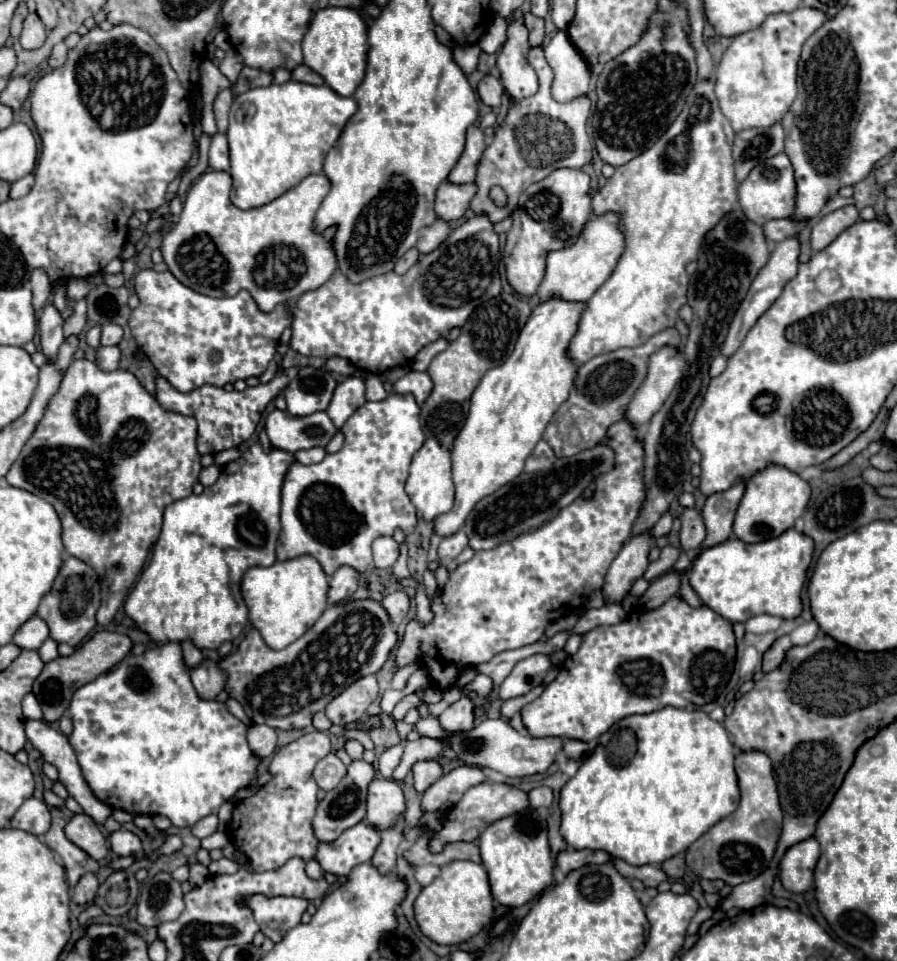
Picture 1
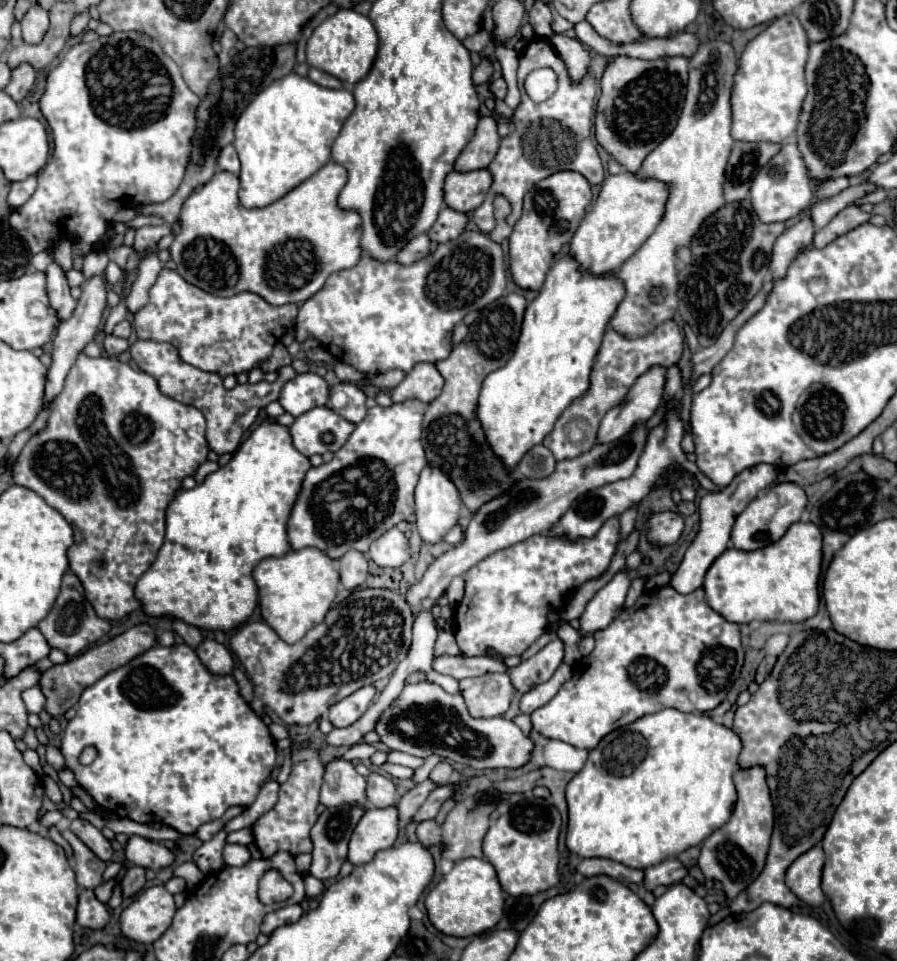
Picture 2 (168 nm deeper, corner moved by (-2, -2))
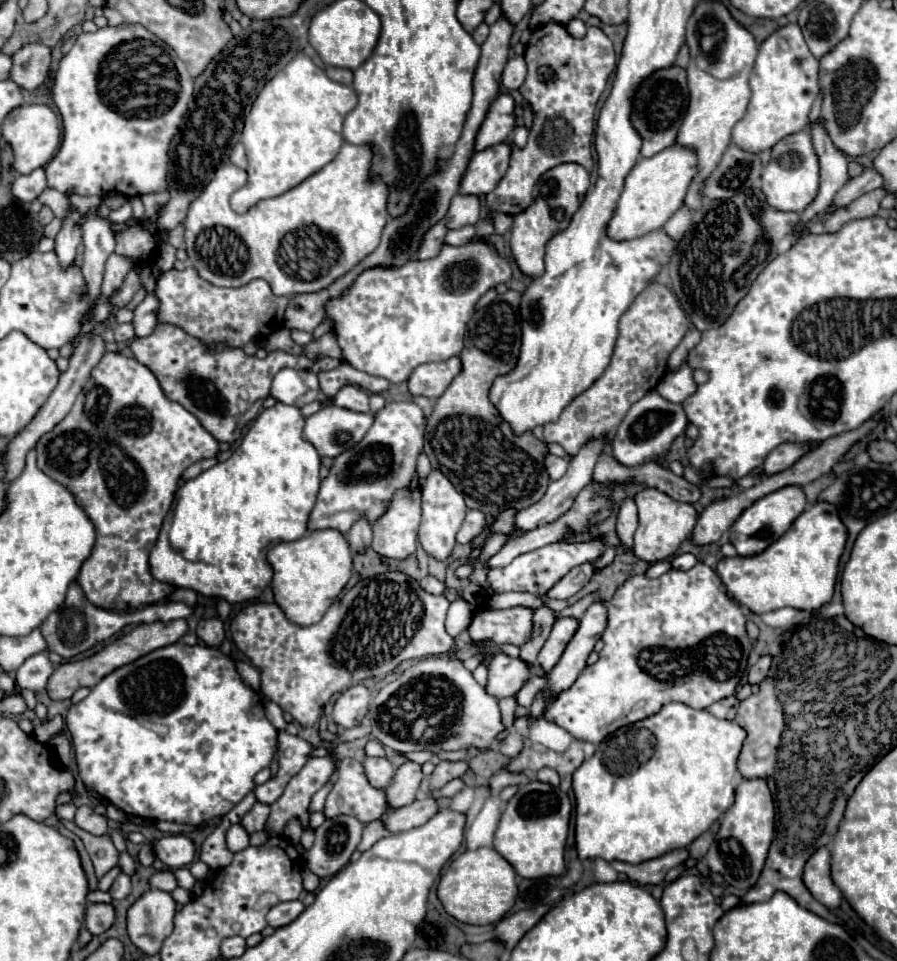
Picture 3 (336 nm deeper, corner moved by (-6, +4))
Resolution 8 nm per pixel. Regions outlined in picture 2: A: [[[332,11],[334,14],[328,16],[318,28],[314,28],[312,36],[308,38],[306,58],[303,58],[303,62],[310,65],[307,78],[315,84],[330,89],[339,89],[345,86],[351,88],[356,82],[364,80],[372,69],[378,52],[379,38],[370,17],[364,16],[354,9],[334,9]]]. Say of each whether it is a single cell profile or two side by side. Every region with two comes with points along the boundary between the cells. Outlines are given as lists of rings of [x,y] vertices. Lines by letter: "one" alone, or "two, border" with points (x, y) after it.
A: two, border (310, 67), (313, 66), (326, 71), (346, 85)

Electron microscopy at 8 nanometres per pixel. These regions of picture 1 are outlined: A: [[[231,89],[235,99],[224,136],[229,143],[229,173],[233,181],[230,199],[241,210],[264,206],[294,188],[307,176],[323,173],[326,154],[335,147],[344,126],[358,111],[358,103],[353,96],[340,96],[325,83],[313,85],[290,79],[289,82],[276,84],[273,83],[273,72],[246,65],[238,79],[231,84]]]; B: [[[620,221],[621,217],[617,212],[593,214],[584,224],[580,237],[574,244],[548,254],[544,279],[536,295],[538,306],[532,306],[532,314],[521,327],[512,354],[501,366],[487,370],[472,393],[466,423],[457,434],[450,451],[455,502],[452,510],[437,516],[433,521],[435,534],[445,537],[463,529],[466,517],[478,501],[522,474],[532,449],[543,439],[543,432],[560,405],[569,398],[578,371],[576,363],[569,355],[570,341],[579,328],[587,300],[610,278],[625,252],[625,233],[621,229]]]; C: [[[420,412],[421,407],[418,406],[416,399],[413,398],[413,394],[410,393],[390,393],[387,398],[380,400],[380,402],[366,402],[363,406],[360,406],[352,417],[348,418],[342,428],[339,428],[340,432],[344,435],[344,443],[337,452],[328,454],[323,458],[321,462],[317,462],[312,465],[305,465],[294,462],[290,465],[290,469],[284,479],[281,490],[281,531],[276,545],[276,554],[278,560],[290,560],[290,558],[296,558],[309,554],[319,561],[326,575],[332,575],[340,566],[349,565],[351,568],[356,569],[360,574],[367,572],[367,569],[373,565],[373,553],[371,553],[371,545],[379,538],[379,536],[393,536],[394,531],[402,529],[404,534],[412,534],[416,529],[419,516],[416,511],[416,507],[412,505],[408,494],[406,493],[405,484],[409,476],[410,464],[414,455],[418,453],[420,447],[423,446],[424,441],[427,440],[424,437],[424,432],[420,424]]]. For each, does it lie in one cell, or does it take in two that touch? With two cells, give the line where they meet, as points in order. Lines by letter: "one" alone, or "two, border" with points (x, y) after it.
A: two, border (273, 83), (247, 89), (235, 97)
B: two, border (538, 301), (545, 300), (552, 295), (557, 295), (571, 301), (586, 302)
C: one

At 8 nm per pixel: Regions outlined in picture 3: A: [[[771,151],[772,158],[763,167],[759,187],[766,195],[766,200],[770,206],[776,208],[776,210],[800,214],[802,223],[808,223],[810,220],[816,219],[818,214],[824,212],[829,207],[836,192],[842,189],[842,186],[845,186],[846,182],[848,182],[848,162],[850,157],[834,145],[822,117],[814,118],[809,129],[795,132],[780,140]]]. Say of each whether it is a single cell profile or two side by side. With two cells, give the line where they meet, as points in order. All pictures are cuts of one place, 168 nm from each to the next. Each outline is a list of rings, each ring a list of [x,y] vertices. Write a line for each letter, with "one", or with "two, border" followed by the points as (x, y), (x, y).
A: two, border (809, 129), (813, 148), (818, 159), (819, 180), (815, 197), (801, 212), (801, 215)

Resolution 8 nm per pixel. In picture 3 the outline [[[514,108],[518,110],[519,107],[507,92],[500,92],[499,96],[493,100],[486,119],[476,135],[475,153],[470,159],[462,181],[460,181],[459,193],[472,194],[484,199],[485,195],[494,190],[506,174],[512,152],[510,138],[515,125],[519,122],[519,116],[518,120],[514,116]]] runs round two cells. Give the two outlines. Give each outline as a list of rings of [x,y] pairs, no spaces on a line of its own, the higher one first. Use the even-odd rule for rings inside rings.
[[[500,92],[490,105],[486,119],[476,135],[475,151],[510,140],[514,127],[519,122],[519,116],[518,120],[514,116],[514,108],[519,108],[514,98],[507,92]]]
[[[510,140],[475,151],[460,181],[459,193],[472,194],[484,199],[494,190],[508,170],[511,155]]]

